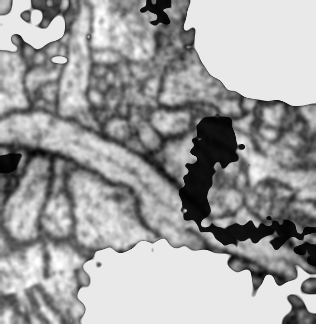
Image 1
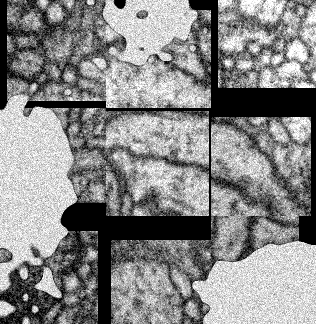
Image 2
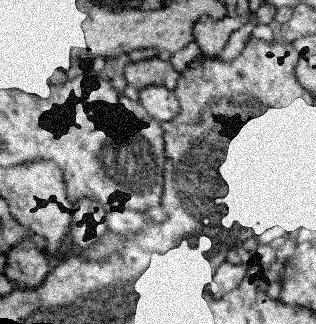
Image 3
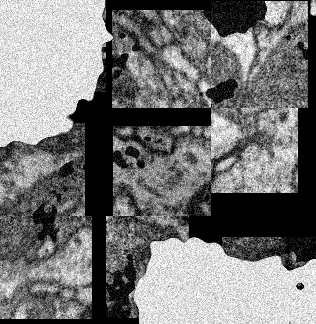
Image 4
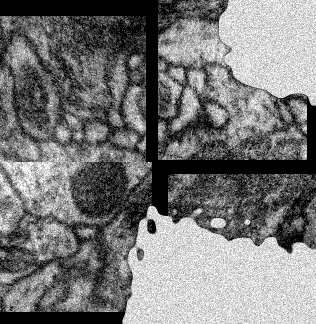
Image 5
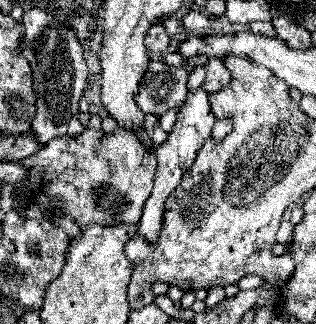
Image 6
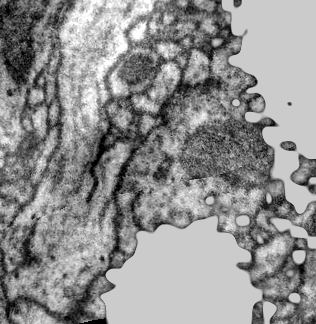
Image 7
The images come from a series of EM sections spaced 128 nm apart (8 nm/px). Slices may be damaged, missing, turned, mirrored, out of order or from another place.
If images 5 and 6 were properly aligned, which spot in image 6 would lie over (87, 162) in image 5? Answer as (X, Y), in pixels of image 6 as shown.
(91, 172)

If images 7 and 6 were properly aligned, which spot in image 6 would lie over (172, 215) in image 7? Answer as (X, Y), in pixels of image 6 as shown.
(186, 246)

